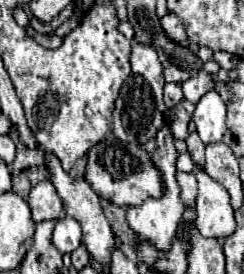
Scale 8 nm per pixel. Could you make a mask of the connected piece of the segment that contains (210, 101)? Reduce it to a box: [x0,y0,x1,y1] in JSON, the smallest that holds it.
[193,92,225,144]

